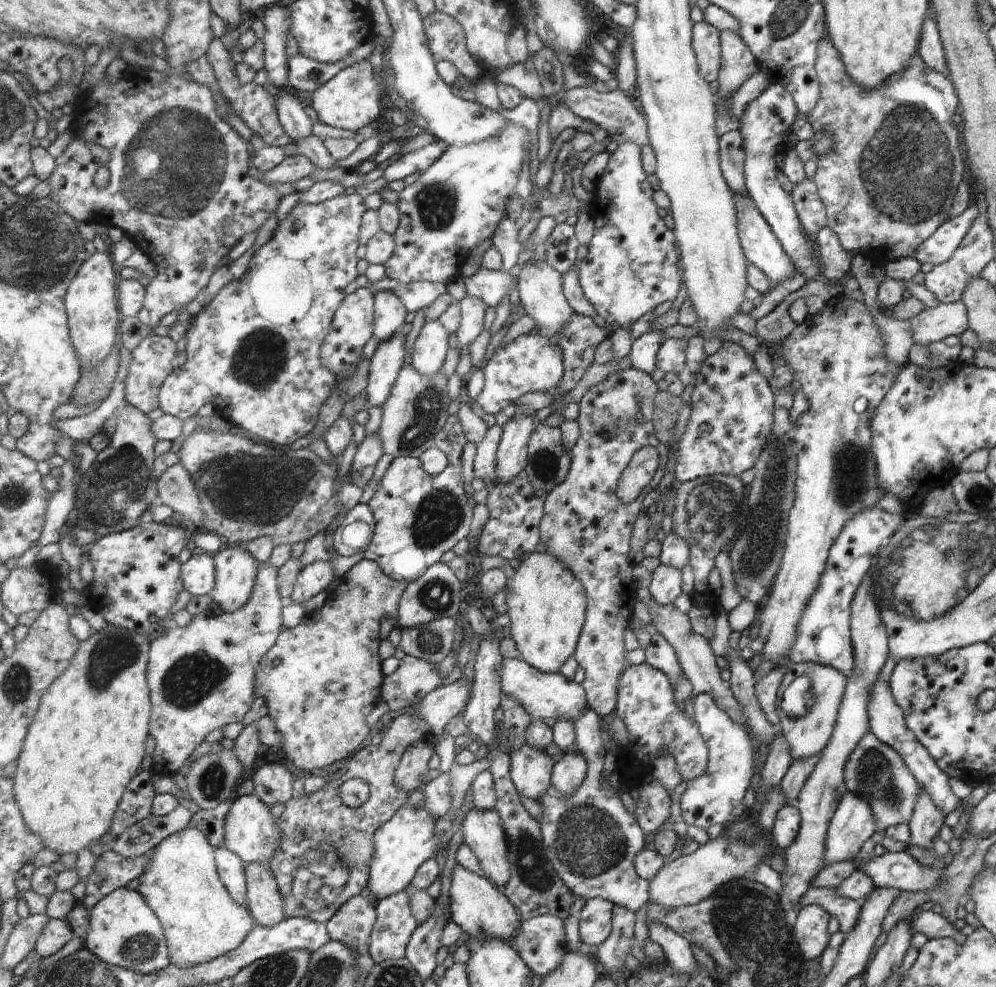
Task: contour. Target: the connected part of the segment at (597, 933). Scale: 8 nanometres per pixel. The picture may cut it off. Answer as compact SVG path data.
M604 897L586 902L578 913L582 942L602 946L613 935L616 904Z

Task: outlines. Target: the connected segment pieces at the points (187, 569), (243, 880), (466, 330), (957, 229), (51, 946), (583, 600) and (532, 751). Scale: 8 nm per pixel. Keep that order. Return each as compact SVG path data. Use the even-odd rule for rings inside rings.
M208 554L192 556L183 567L185 590L194 596L212 595L217 587L217 562Z
M226 847L216 848L216 856L221 877L229 888L230 894L234 897L234 900L249 908L248 864L239 854Z
M466 296L461 301L463 306L463 323L457 336L460 340L458 349L468 348L472 346L484 332L484 322L486 322L486 314L488 314L489 304L481 298Z
M972 203L960 216L944 221L934 234L917 248L913 257L921 265L926 262L939 265L950 260L976 220L978 213L975 203Z
M52 919L48 926L45 926L44 932L37 942L37 952L42 958L50 958L50 956L58 954L76 936L68 919Z
M547 550L534 553L519 566L510 580L507 590L509 617L512 622L512 637L517 643L523 660L528 661L545 673L560 673L562 666L577 654L579 642L589 615L589 596L586 585L568 568L562 560Z
M526 743L522 748L510 752L511 773L523 796L539 800L553 786L554 760L546 750L534 748Z

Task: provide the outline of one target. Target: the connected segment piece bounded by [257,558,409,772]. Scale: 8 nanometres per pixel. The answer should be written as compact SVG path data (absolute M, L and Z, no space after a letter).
M364 558L360 561L348 574L342 577L342 582L336 590L332 590L330 604L324 607L317 614L306 614L302 622L293 629L285 629L280 635L276 646L270 650L269 654L265 656L257 672L257 696L263 697L269 707L270 715L276 721L278 728L286 735L287 746L282 750L289 759L291 759L296 766L304 770L317 770L318 768L326 768L332 766L338 760L346 760L352 758L354 754L360 751L362 744L368 740L370 736L370 726L366 724L368 716L376 710L376 706L381 703L383 696L383 684L385 683L384 668L382 668L383 658L380 658L380 646L383 640L380 637L382 634L382 622L386 619L391 619L395 625L394 629L402 628L399 617L400 603L409 583L406 581L394 580L389 573L382 568L378 561Z

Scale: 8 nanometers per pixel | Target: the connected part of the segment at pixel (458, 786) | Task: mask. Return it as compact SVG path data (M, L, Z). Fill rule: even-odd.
M482 755L480 760L476 761L474 764L462 766L460 763L456 763L451 770L451 775L453 776L453 808L457 810L462 808L464 800L466 800L466 794L468 790L473 788L476 779L479 774L484 771L490 771L493 762L492 757Z

